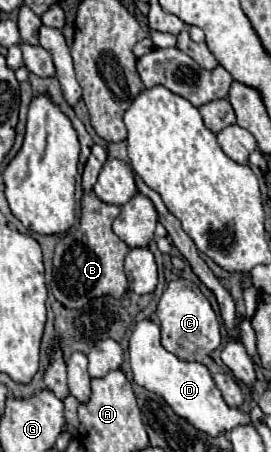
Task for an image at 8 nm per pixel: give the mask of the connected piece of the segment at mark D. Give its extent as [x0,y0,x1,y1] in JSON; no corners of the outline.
[129,320,251,436]

